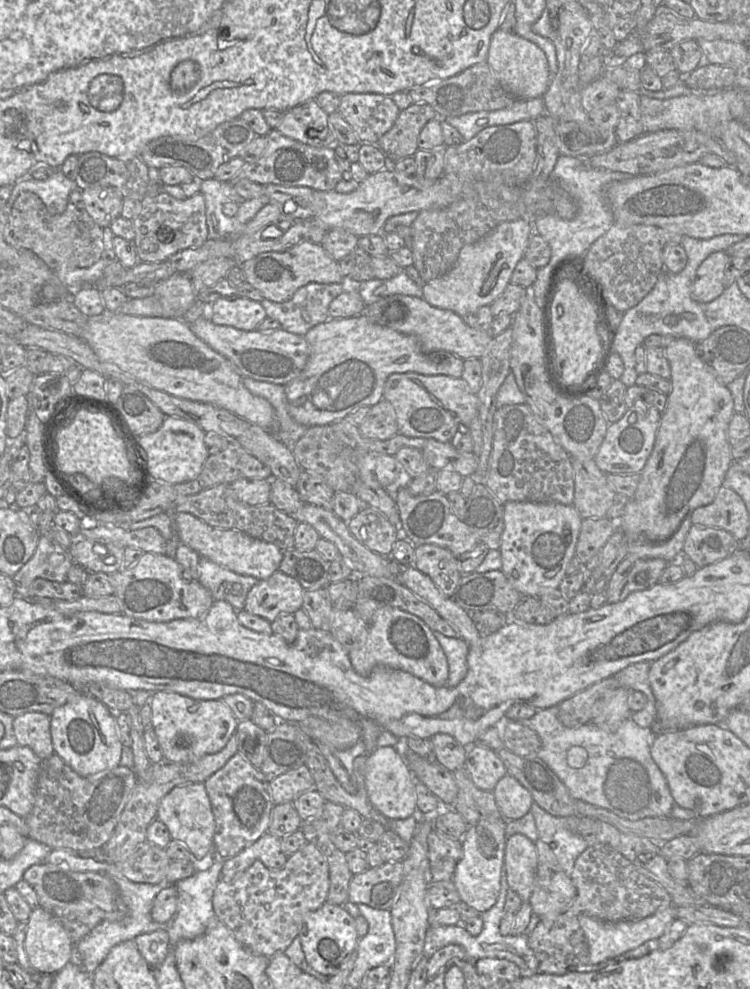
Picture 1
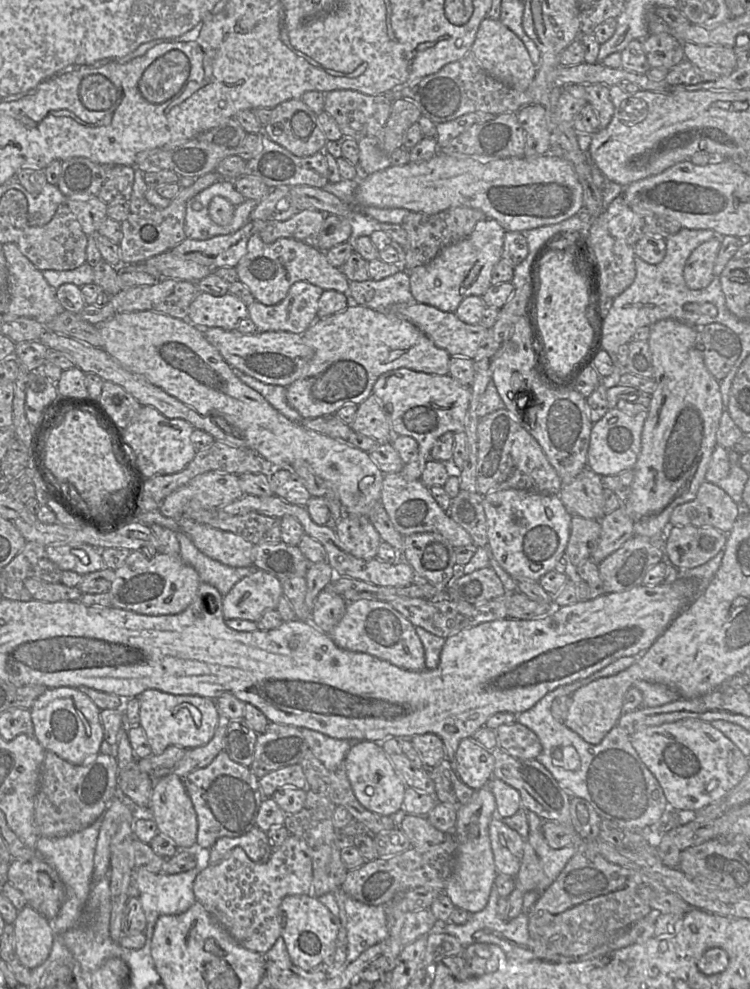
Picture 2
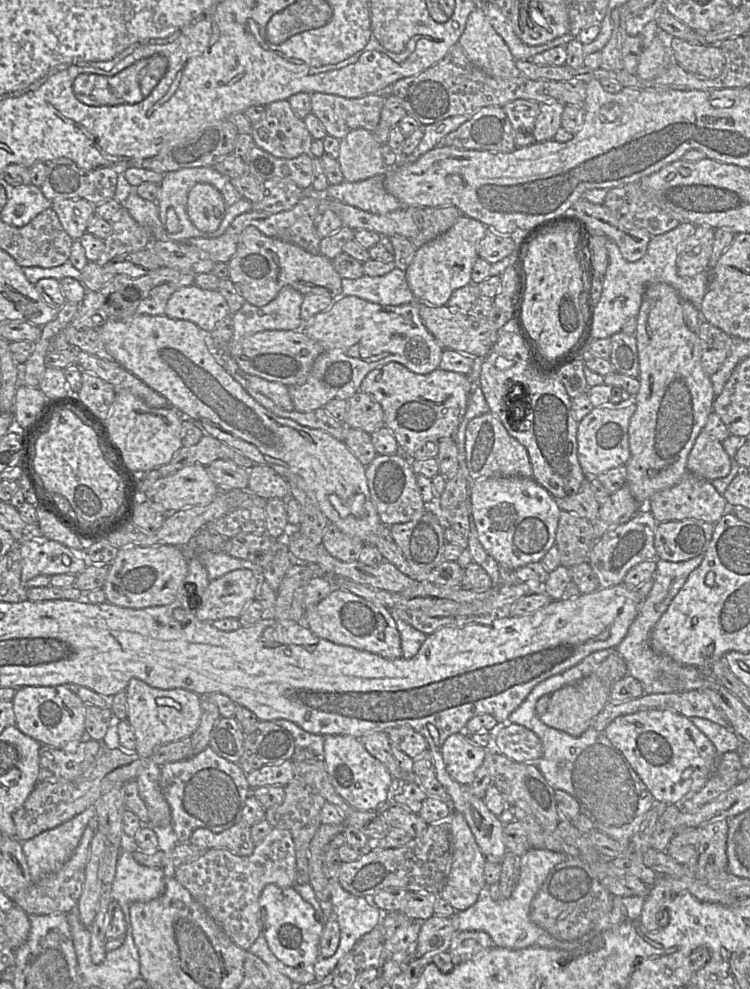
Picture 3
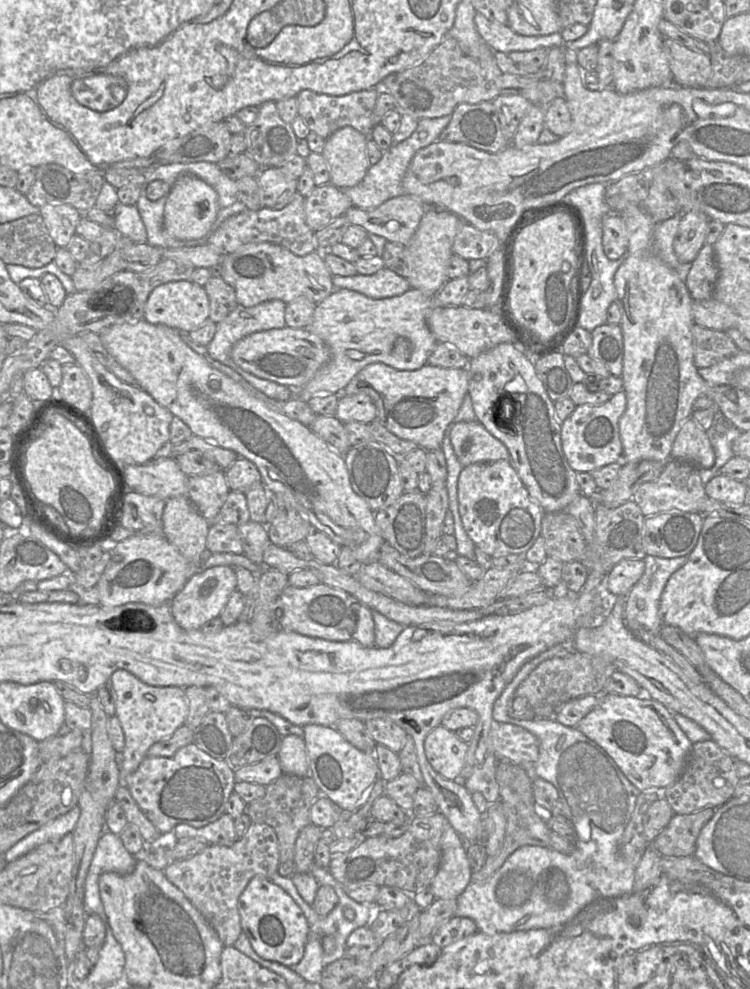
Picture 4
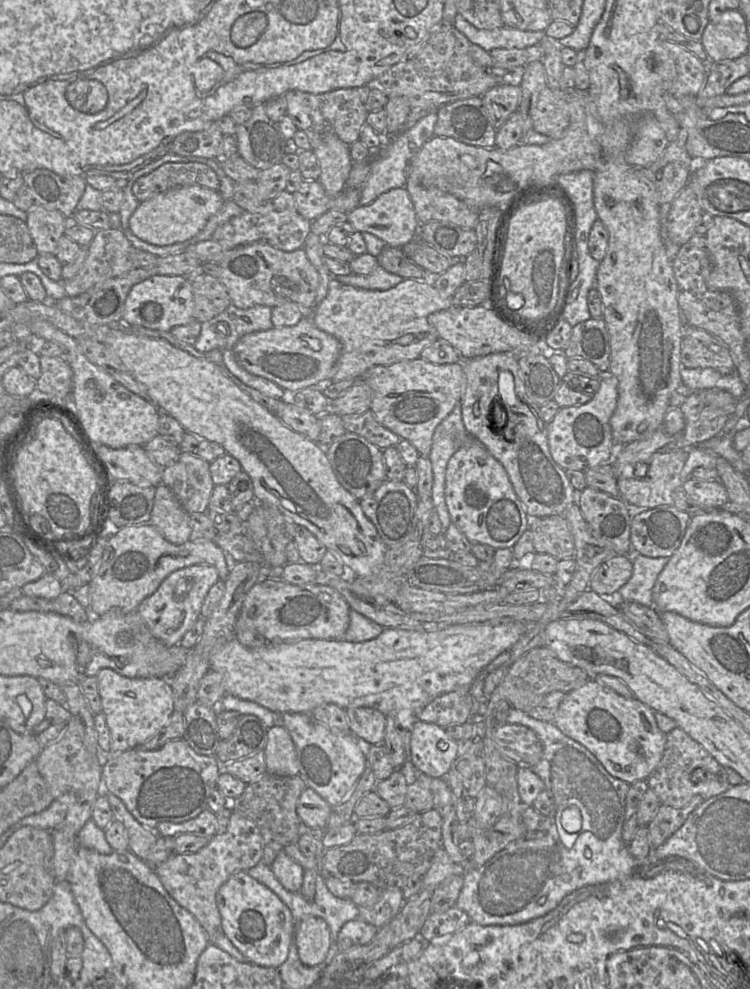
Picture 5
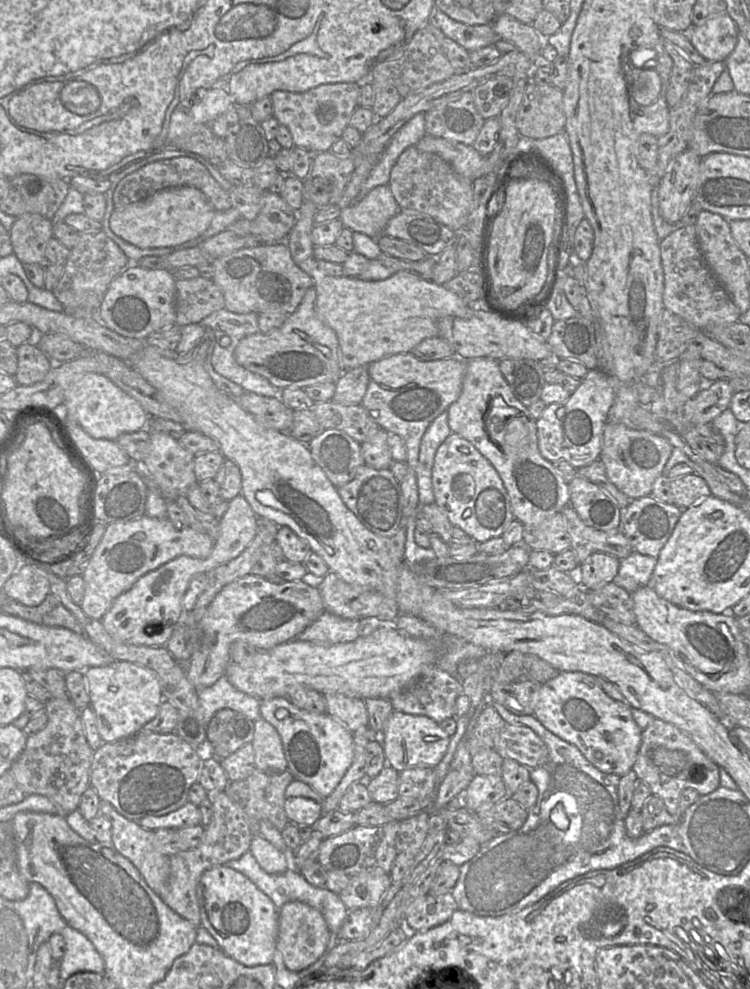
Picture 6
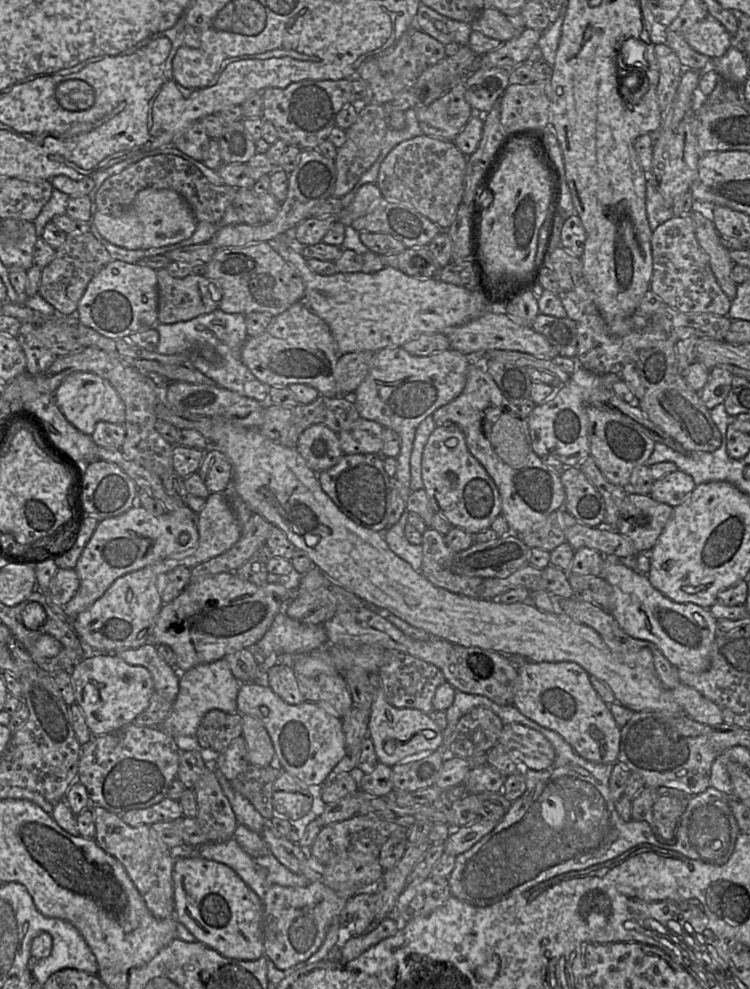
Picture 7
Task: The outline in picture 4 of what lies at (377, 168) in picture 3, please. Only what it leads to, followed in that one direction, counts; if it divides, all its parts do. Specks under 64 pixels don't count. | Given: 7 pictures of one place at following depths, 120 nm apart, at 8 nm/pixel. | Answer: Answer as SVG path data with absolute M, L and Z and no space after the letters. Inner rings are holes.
M343 127L326 139L321 154L329 166L330 183L339 189L358 185L370 165L366 137L352 127Z

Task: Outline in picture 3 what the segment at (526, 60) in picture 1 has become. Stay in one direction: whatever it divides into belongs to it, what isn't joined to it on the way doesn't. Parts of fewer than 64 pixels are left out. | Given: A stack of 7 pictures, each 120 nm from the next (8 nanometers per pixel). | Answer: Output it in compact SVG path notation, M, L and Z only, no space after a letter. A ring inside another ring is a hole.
M478 6L469 15L458 41L470 61L493 77L522 76L503 38Z

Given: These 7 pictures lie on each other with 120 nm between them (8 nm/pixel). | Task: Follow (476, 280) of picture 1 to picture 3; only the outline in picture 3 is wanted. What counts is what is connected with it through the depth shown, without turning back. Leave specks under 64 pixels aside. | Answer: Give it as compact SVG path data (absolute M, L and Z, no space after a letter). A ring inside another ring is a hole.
M462 215L448 231L416 249L405 273L409 289L419 303L446 306L456 289L471 283L471 272L478 258L477 244L488 230L482 222Z

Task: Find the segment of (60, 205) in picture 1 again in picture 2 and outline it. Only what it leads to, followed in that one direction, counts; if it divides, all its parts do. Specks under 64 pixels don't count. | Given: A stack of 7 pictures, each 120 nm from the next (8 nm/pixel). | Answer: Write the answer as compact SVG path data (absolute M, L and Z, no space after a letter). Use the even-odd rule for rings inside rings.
M10 179L12 183L10 189L19 190L24 193L28 202L28 223L30 225L43 225L48 223L54 216L58 206L62 204L66 197L54 184L46 184L41 192L37 194L29 193L15 179Z

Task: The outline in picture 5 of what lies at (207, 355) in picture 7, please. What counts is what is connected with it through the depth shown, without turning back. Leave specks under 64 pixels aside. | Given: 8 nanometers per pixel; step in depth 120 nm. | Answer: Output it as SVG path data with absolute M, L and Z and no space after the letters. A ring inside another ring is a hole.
M230 303L230 305L223 312L216 315L214 318L201 323L201 331L193 347L203 353L207 353L214 349L221 350L225 366L244 384L259 391L267 397L278 400L286 400L290 395L289 393L287 393L284 389L279 387L274 382L247 372L236 361L232 350L234 345L242 336L248 333L265 331L273 328L271 313L272 308L268 306L258 305L248 309L240 309Z

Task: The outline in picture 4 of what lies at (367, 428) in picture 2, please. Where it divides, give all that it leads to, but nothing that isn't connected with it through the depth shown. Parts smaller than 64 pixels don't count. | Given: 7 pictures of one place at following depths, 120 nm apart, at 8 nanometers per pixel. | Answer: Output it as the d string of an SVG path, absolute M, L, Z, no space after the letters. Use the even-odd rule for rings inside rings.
M366 394L339 395L334 416L342 423L370 424L377 419L377 409L372 399Z

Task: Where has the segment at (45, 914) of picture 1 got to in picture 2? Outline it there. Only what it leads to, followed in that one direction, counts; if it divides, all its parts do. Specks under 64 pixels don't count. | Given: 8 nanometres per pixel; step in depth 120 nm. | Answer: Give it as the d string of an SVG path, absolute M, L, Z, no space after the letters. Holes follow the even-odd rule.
M30 906L18 911L13 922L15 952L23 966L34 969L50 955L56 931L52 923Z

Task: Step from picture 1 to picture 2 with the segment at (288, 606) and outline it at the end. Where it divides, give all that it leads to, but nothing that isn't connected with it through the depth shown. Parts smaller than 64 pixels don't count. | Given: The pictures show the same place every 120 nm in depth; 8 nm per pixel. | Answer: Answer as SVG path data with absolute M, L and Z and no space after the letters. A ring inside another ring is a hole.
M257 569L238 581L223 597L224 618L257 622L265 611L276 609L282 595L280 579Z

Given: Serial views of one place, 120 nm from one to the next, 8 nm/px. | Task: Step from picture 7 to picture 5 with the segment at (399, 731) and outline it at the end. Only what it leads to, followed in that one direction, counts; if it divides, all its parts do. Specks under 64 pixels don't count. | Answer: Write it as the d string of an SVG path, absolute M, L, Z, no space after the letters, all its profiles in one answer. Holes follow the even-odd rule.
M421 720L414 724L409 759L419 772L445 778L458 752L459 742L452 739L445 728Z

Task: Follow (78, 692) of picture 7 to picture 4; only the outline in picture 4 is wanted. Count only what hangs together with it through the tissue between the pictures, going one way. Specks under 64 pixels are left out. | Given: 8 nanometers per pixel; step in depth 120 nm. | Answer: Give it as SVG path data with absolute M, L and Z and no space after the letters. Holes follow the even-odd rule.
M118 669L110 677L109 684L116 695L115 716L119 719L125 736L125 746L119 753L119 782L135 772L147 757L149 748L172 735L185 724L188 701L184 689L176 686L150 686L127 670Z

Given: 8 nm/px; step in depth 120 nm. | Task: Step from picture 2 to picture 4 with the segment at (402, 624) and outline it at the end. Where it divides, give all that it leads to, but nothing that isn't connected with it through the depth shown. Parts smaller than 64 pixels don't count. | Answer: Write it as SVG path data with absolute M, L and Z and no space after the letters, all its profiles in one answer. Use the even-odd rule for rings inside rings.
M322 583L298 588L287 586L278 598L282 610L280 629L331 641L354 641L375 647L375 624L372 610L348 592Z

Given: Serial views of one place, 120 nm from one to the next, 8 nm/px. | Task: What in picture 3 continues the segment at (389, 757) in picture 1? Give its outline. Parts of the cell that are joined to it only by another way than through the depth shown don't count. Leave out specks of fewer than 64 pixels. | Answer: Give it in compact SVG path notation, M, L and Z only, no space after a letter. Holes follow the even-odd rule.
M325 735L322 760L336 792L354 808L360 811L376 811L386 802L394 778L386 766L365 749L358 738L350 735Z

